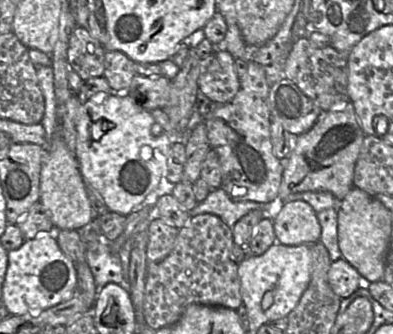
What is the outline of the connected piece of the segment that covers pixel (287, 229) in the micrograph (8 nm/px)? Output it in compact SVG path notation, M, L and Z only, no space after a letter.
M305 201L285 203L273 220L277 242L282 245L312 245L320 240L317 212Z

